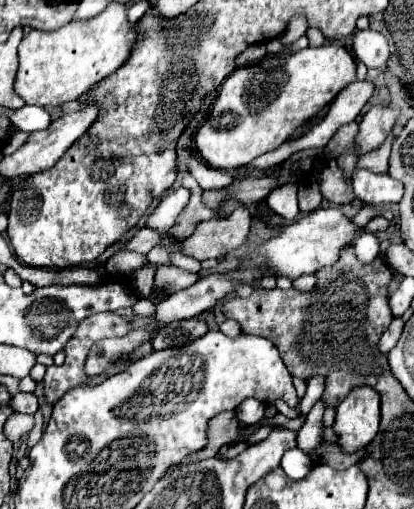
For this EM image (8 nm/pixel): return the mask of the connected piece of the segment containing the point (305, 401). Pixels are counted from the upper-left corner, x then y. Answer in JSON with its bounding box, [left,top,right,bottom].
[300,376,324,416]

